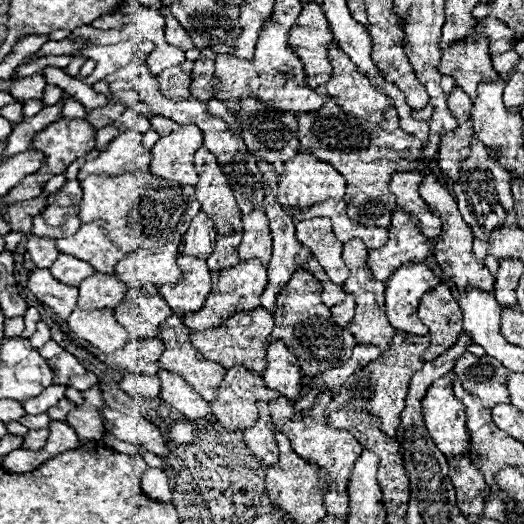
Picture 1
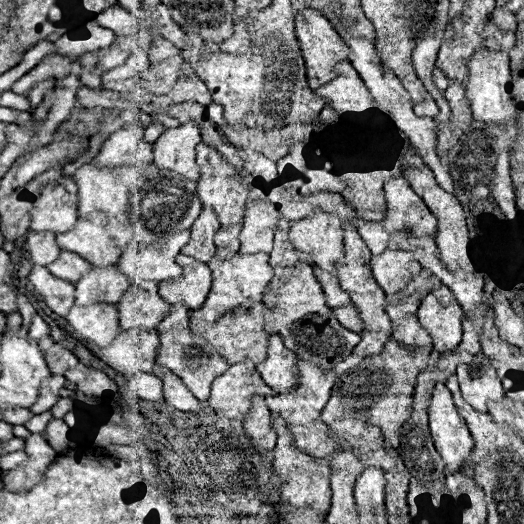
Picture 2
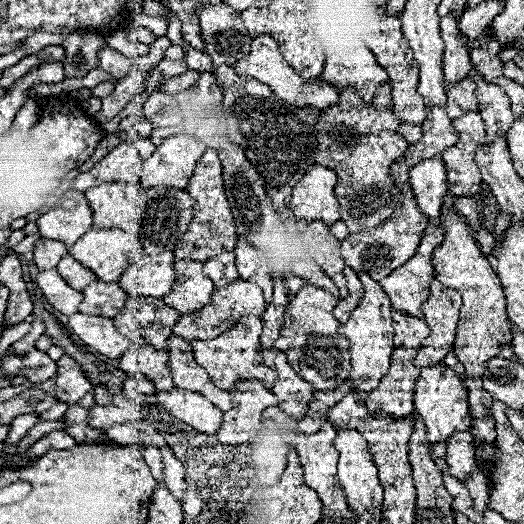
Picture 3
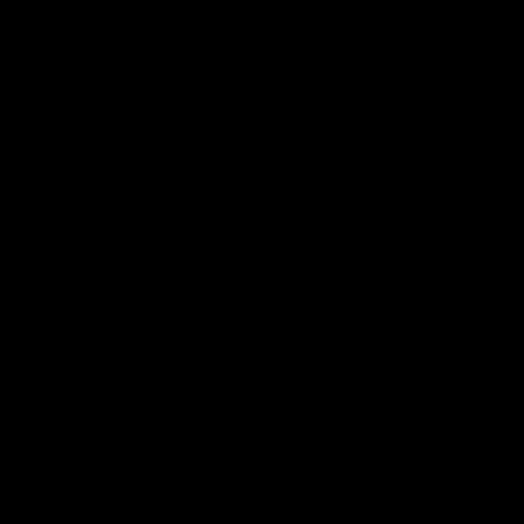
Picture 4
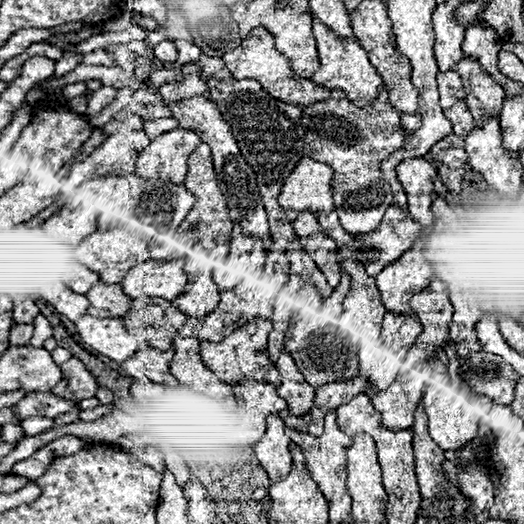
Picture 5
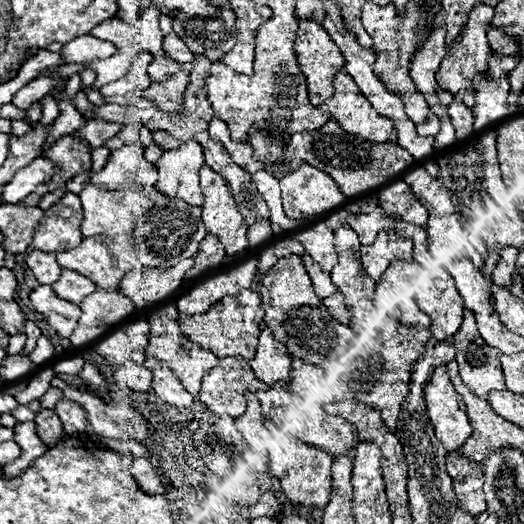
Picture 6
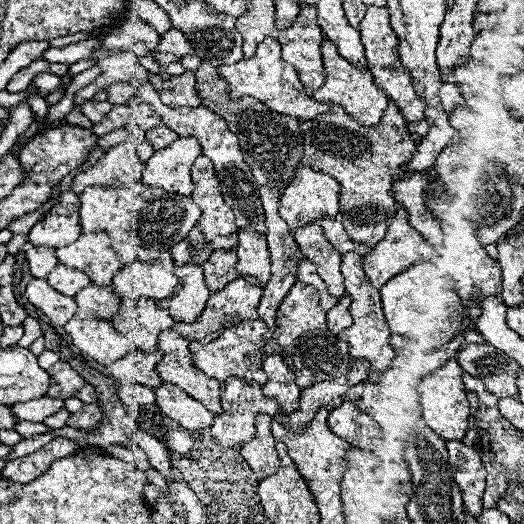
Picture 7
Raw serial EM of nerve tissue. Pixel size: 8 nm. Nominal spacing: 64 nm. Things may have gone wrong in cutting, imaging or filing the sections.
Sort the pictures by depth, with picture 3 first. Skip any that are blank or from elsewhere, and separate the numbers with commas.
3, 5, 7, 1, 6, 2

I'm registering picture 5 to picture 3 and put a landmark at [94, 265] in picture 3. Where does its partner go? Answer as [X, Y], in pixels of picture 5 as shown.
[101, 269]

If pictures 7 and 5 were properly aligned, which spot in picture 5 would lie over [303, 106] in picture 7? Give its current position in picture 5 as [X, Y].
[299, 94]

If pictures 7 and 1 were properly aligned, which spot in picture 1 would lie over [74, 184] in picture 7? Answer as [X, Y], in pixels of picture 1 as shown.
[77, 176]

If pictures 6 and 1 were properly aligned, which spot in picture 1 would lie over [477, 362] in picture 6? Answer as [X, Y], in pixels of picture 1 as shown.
[477, 375]

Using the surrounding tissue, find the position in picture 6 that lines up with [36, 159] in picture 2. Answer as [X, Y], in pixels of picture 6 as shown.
[36, 172]

